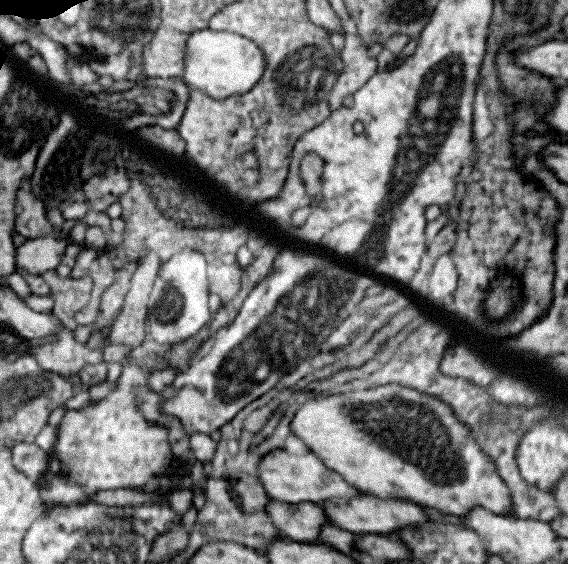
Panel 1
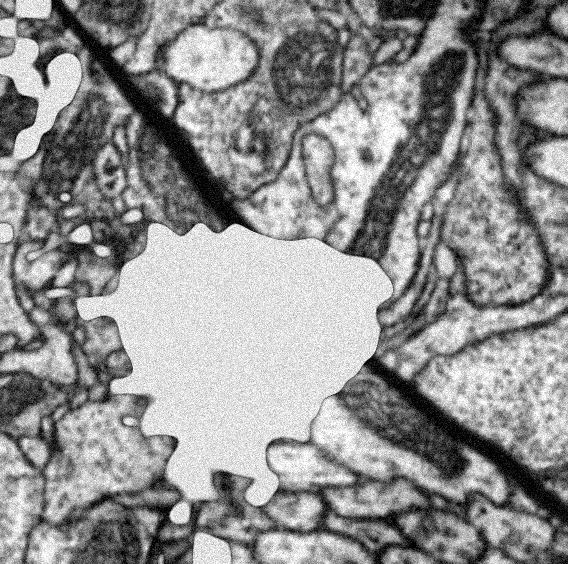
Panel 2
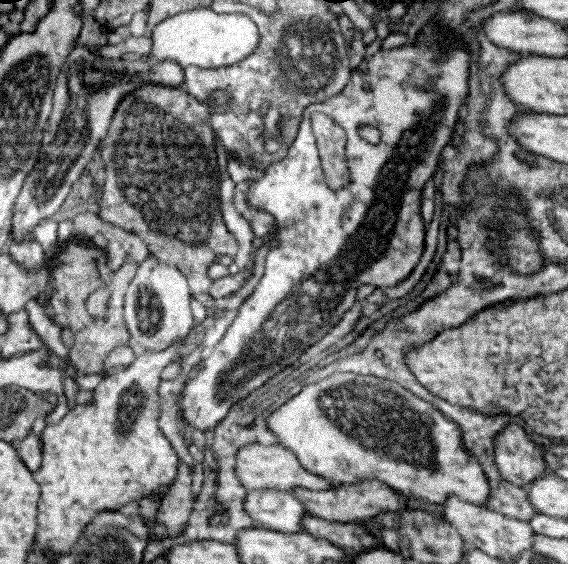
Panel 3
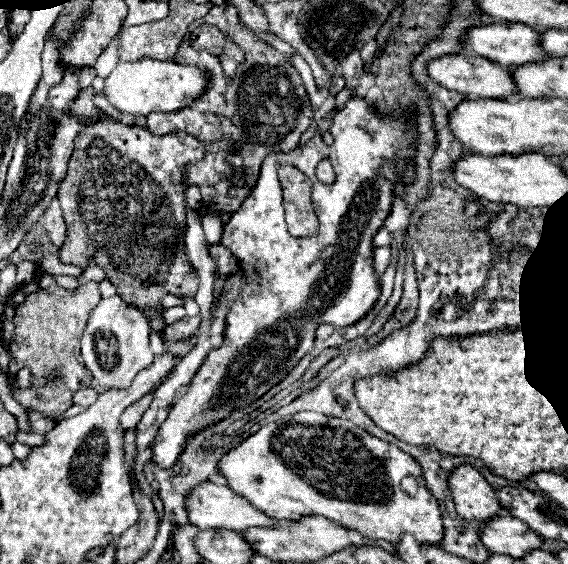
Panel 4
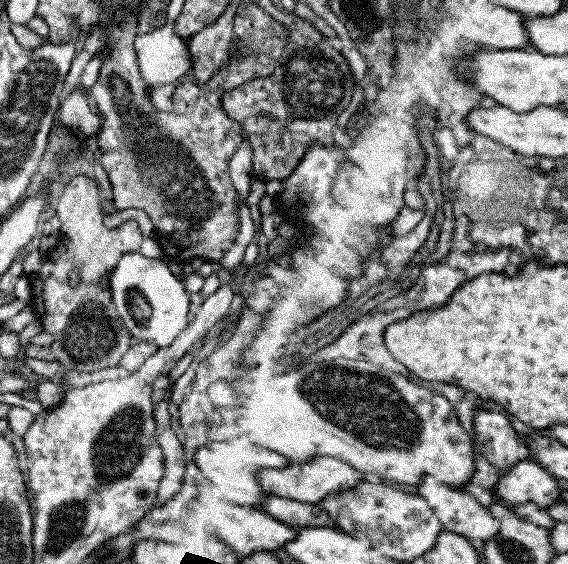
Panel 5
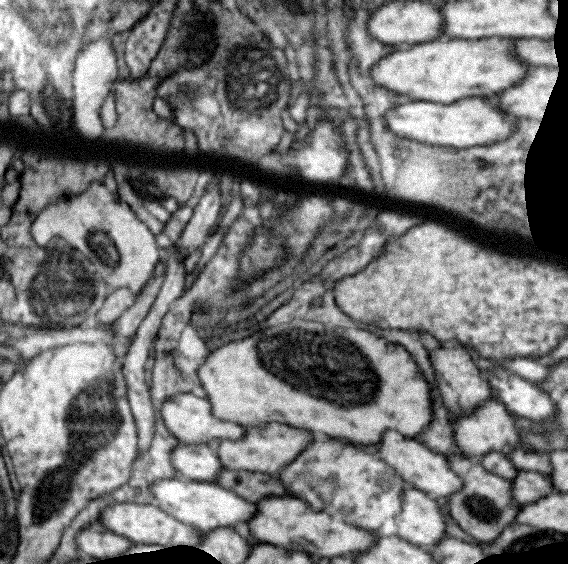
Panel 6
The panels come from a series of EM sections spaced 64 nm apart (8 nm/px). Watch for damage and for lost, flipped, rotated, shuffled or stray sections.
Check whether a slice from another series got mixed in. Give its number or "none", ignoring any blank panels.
none

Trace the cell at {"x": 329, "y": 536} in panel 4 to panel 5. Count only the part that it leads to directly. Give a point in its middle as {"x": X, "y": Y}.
{"x": 310, "y": 482}

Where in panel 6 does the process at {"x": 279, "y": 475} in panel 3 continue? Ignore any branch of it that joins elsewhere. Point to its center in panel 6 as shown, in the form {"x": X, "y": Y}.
{"x": 188, "y": 416}

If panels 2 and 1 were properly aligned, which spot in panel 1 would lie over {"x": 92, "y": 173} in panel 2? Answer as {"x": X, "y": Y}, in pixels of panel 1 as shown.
{"x": 86, "y": 173}

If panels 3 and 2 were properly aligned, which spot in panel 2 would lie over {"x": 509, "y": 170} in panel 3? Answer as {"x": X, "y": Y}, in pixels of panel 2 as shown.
{"x": 502, "y": 193}

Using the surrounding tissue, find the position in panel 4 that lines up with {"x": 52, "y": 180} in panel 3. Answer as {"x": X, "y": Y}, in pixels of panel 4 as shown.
{"x": 13, "y": 225}

